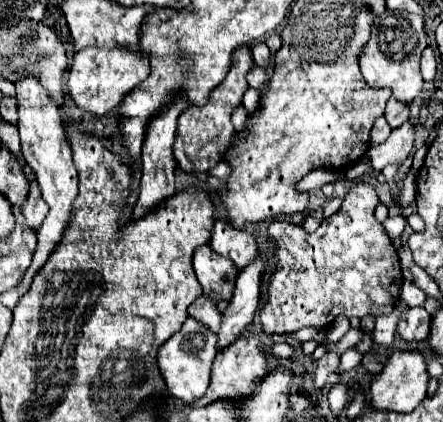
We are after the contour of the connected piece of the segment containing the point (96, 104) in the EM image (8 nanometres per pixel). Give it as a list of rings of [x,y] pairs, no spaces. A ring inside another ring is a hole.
[[[82,49],[74,55],[72,67],[68,71],[68,95],[80,107],[82,111],[90,113],[96,119],[102,119],[108,115],[120,101],[140,85],[150,73],[150,65],[146,57],[142,57],[142,51],[130,51],[130,49]]]

